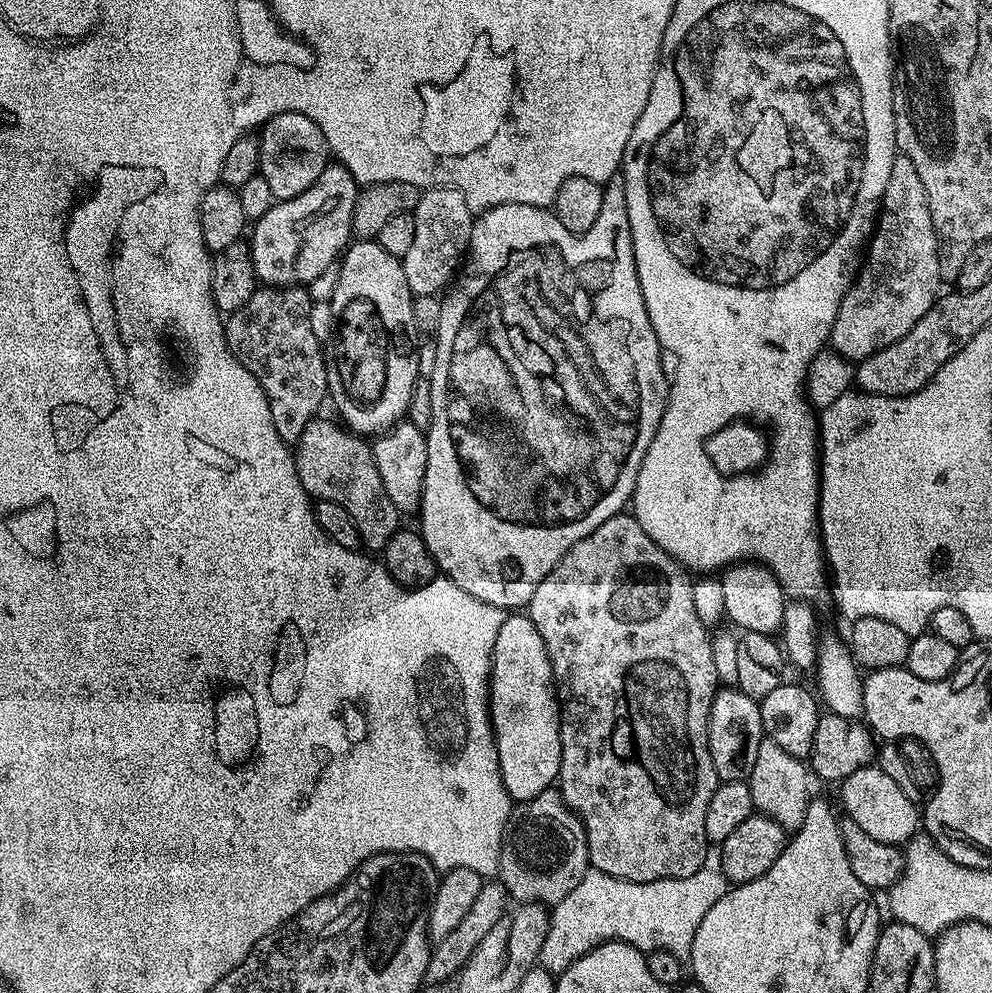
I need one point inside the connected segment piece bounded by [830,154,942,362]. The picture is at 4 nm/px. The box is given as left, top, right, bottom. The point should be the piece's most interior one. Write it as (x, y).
(896, 283)

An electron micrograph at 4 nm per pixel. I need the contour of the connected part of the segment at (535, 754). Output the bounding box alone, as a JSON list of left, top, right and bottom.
[490,614,562,802]

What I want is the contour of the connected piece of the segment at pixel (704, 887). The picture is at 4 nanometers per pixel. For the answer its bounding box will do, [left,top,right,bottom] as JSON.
[539,846,729,974]

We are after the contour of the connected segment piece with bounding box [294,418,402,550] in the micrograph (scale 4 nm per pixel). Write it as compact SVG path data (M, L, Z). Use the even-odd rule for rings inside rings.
M320 419L309 421L294 445L300 484L309 497L342 506L342 510L346 510L346 514L350 514L358 526L360 542L365 549L383 550L389 537L401 527L402 516L394 502L390 502L386 486L382 486L382 474L378 474L378 466L372 457L372 444L339 423L331 424L328 420Z

